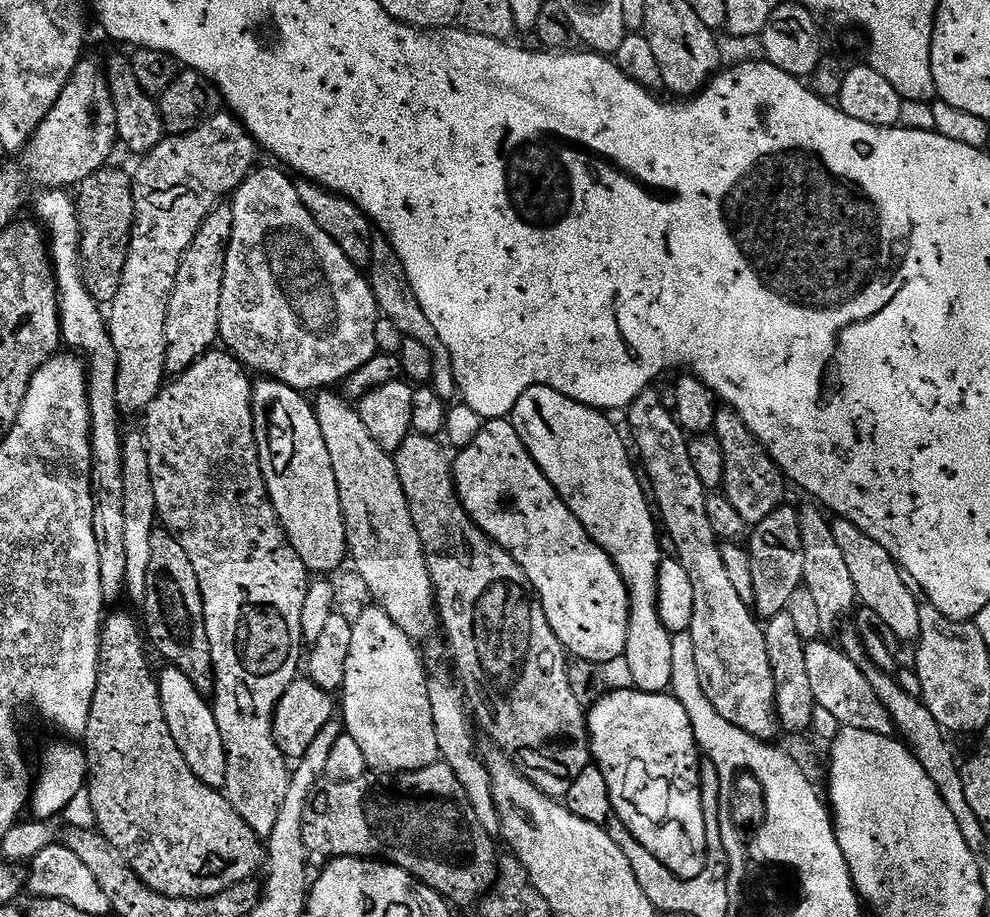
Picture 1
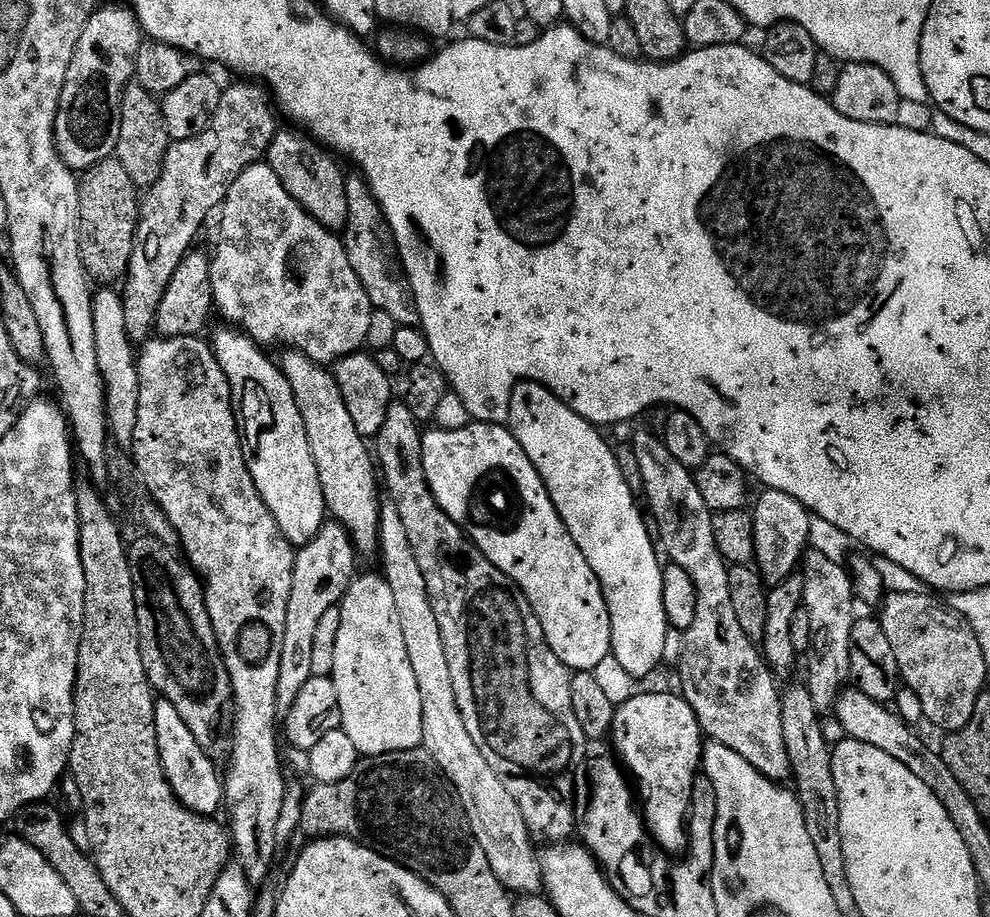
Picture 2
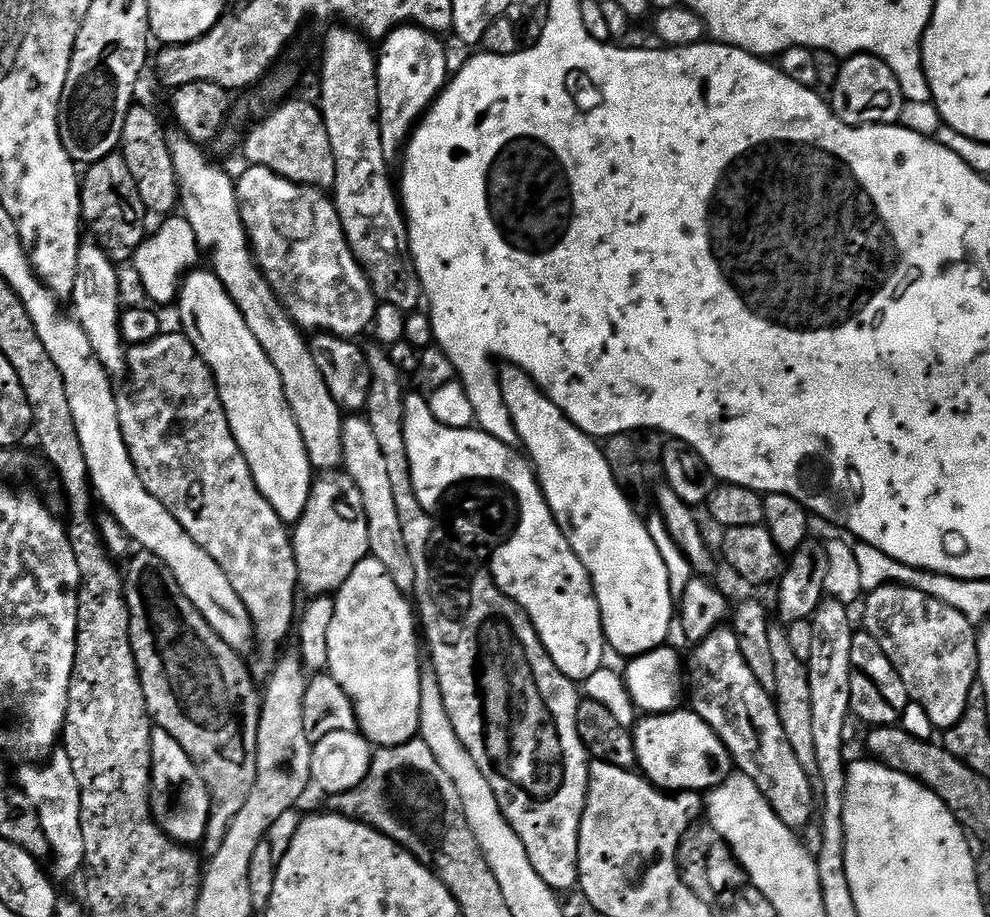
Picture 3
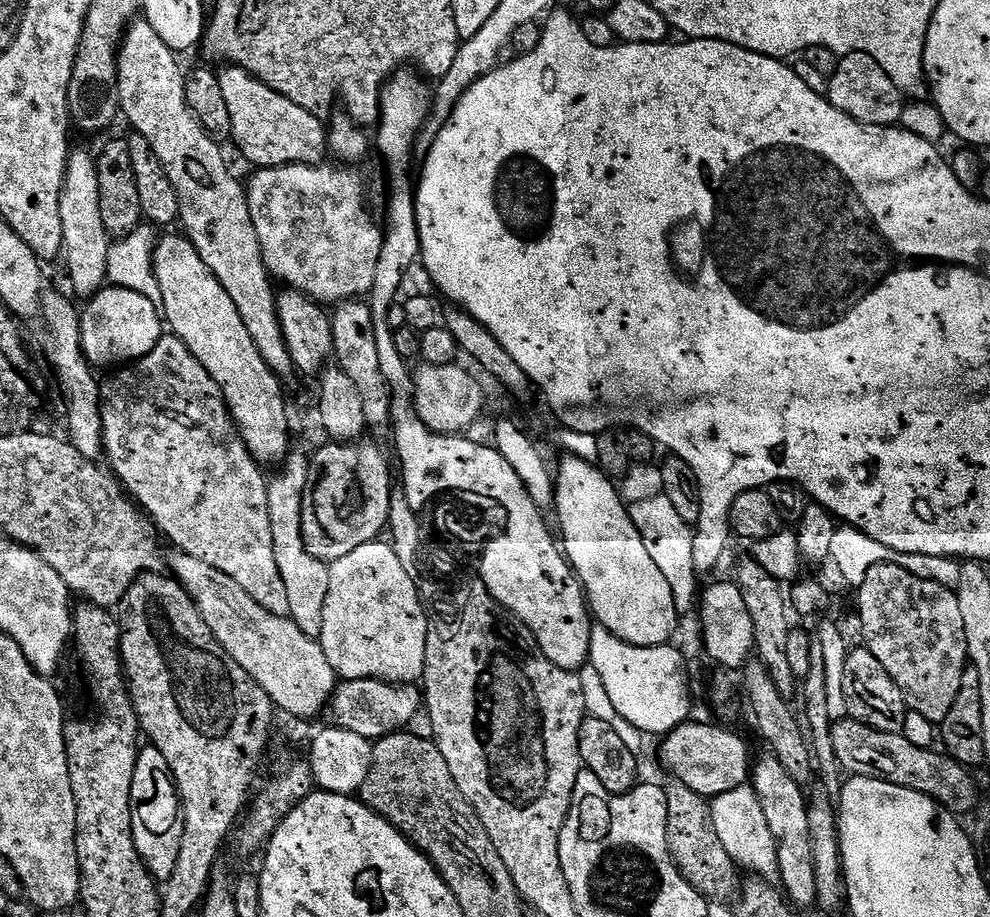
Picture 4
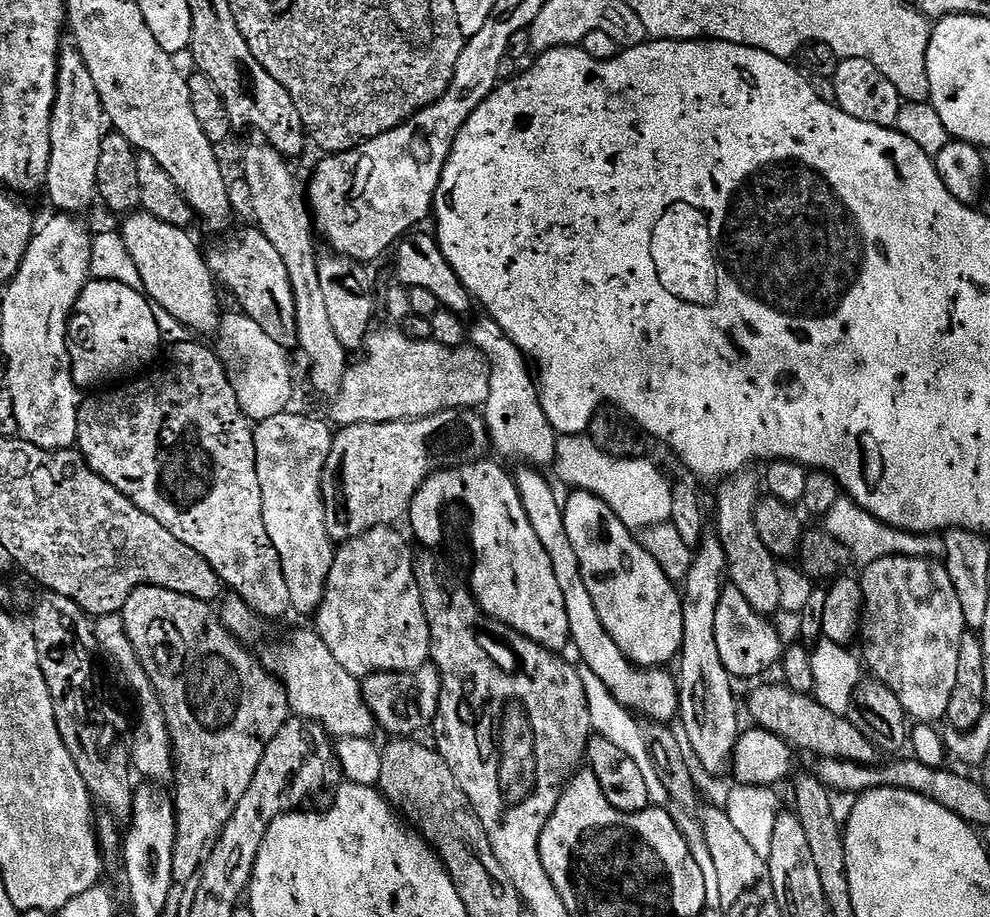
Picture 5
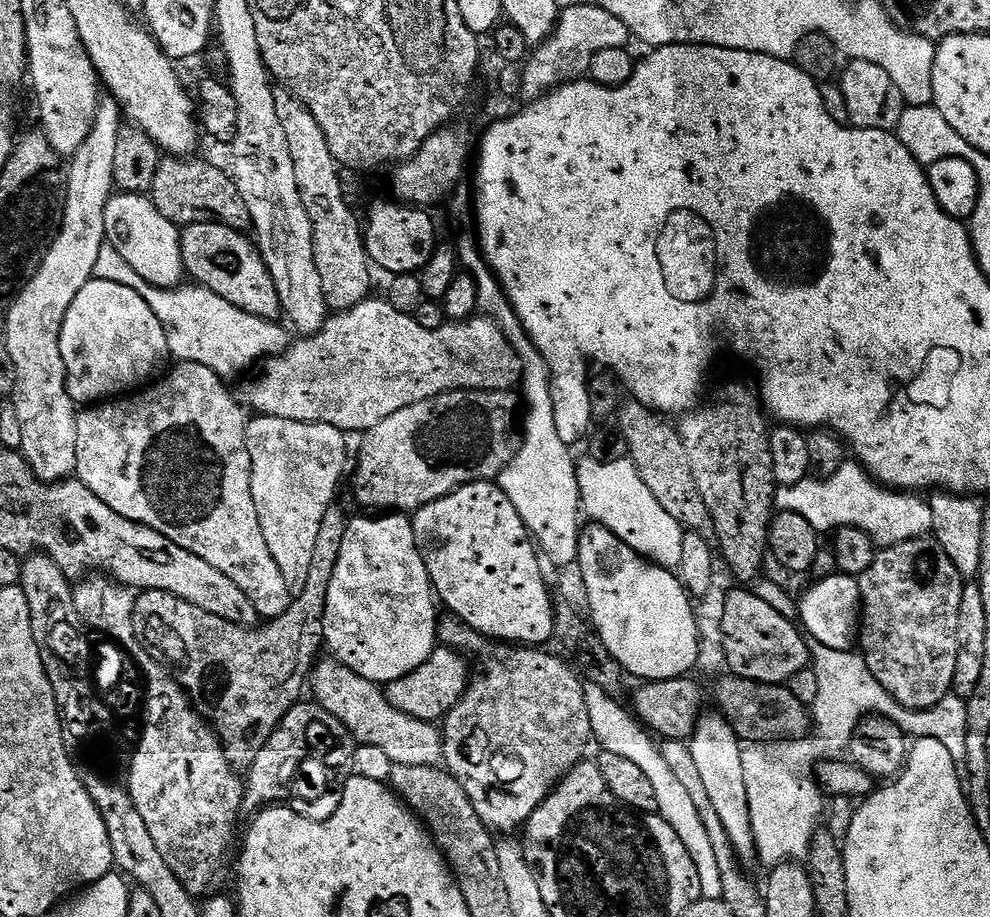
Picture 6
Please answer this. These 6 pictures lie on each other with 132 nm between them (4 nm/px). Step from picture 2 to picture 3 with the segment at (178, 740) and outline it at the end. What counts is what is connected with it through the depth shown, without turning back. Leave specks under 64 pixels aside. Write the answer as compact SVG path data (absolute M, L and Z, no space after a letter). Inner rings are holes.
M159 730L152 733L152 783L150 785L152 818L177 844L196 846L203 841L208 825L211 802L196 763L170 738Z

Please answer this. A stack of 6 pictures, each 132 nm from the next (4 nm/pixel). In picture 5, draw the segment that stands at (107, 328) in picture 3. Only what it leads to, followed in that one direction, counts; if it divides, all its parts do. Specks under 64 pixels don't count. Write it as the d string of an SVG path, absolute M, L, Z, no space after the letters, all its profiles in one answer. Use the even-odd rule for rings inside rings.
M65 43L58 58L58 86L50 118L50 166L44 183L57 213L84 214L80 212L97 203L98 158L102 158L105 135L104 107L98 98L98 86L94 86L90 66L86 66L75 43Z

